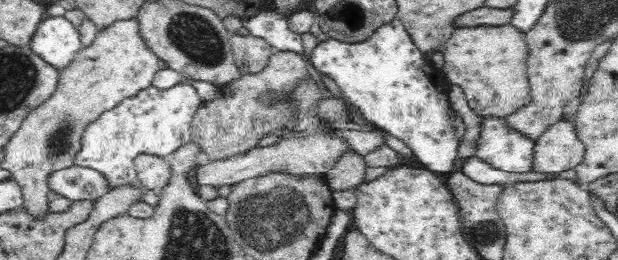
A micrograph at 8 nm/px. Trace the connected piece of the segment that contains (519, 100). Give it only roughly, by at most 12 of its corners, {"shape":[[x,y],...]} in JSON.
{"shape":[[450,32],[440,70],[477,115],[530,101],[525,35]]}

